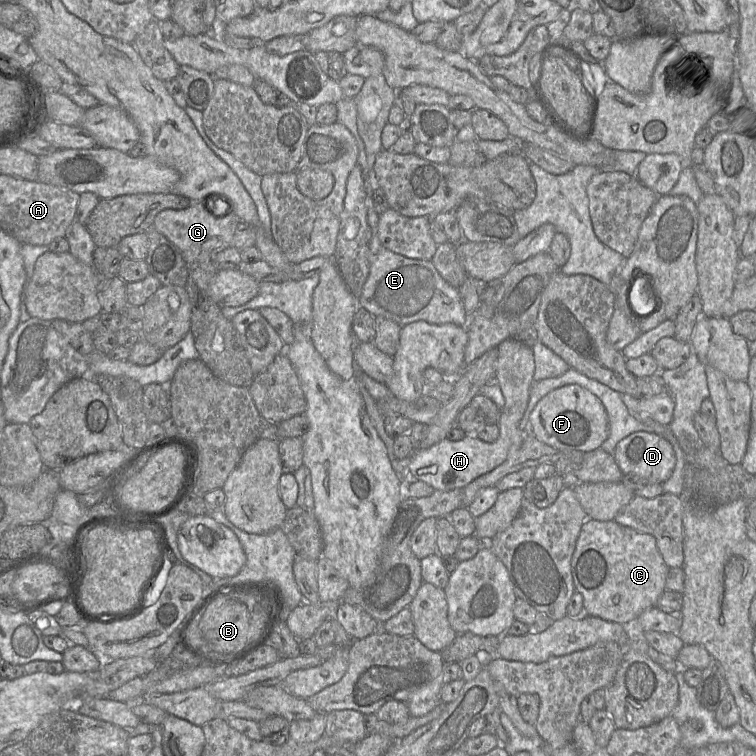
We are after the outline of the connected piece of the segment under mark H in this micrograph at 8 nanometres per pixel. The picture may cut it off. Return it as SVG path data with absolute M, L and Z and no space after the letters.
M513 338L501 342L497 346L497 351L496 380L505 398L505 405L499 416L498 439L493 443L487 443L475 435L467 435L460 441L445 438L428 449L415 450L405 462L409 481L419 480L440 491L463 489L479 476L500 466L520 449L525 433L520 430L519 424L528 404L530 388L534 383L534 354L531 346Z

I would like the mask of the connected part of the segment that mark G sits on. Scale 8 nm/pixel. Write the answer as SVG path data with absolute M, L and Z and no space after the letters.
M214 199L208 200L207 204L192 202L186 209L166 209L159 212L154 218L152 227L179 249L188 266L199 262L212 262L215 255L232 246L232 240L240 220L231 211L231 207L223 219L214 218L206 209L207 205L210 212L211 210L216 212L211 203L214 203L213 206L215 204L222 206L223 204L221 200Z

